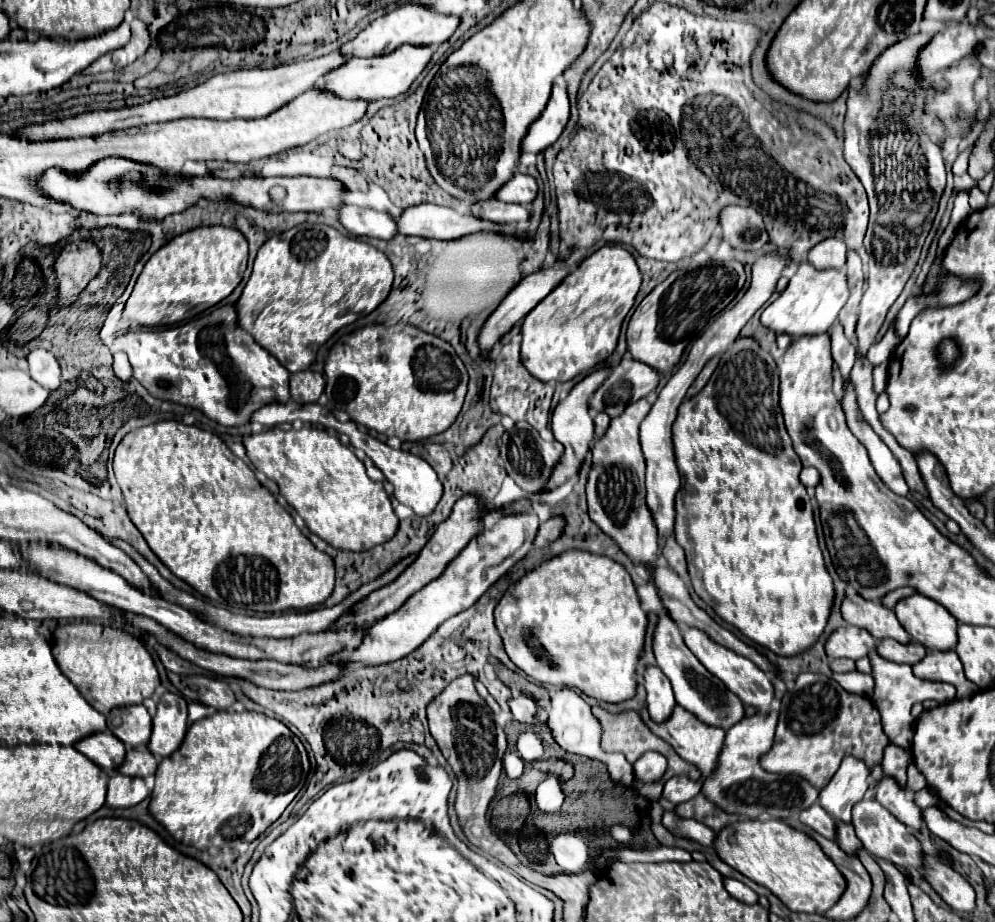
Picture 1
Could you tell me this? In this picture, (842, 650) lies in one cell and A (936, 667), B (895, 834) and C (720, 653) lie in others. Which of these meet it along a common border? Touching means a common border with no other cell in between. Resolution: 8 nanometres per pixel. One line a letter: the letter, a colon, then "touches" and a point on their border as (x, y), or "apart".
A: apart
B: apart
C: apart

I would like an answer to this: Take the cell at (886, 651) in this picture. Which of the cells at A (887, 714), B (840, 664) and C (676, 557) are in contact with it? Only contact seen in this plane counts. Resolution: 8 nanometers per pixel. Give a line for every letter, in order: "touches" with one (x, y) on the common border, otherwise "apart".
A: touches (892, 661)
B: apart
C: apart

